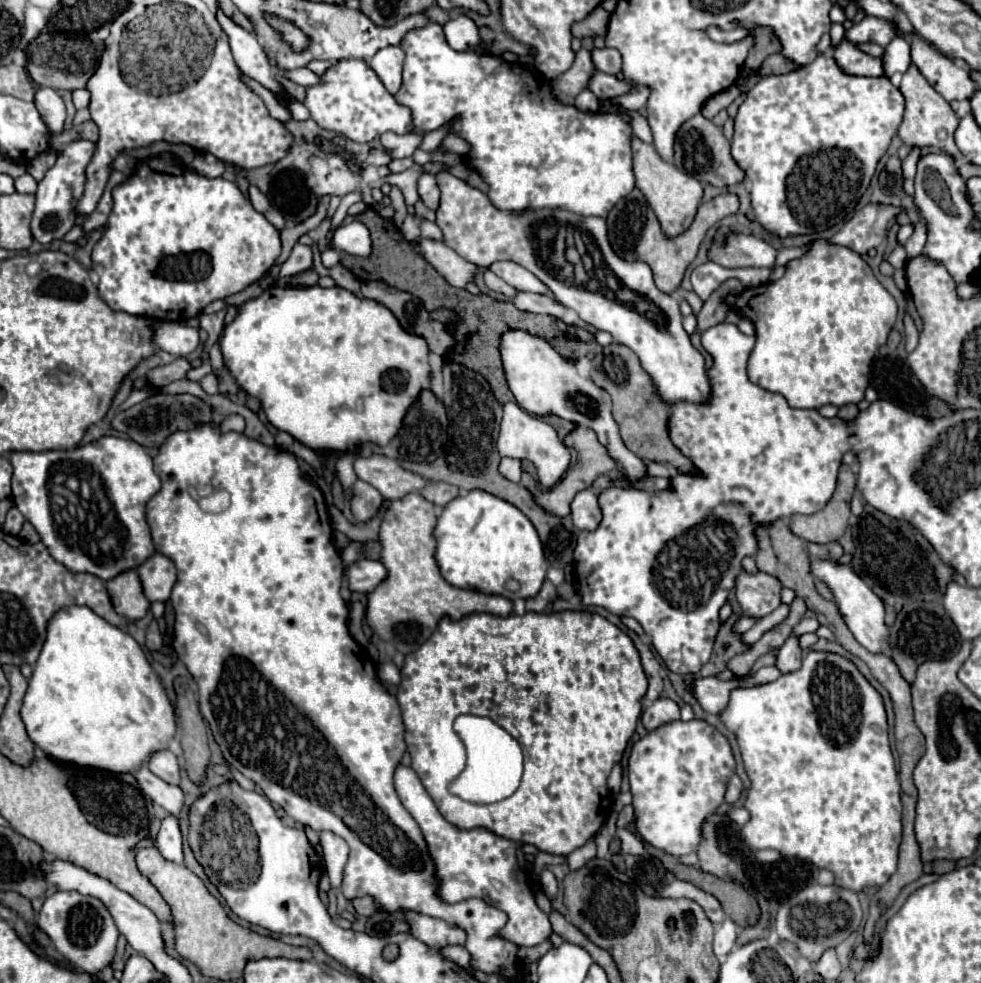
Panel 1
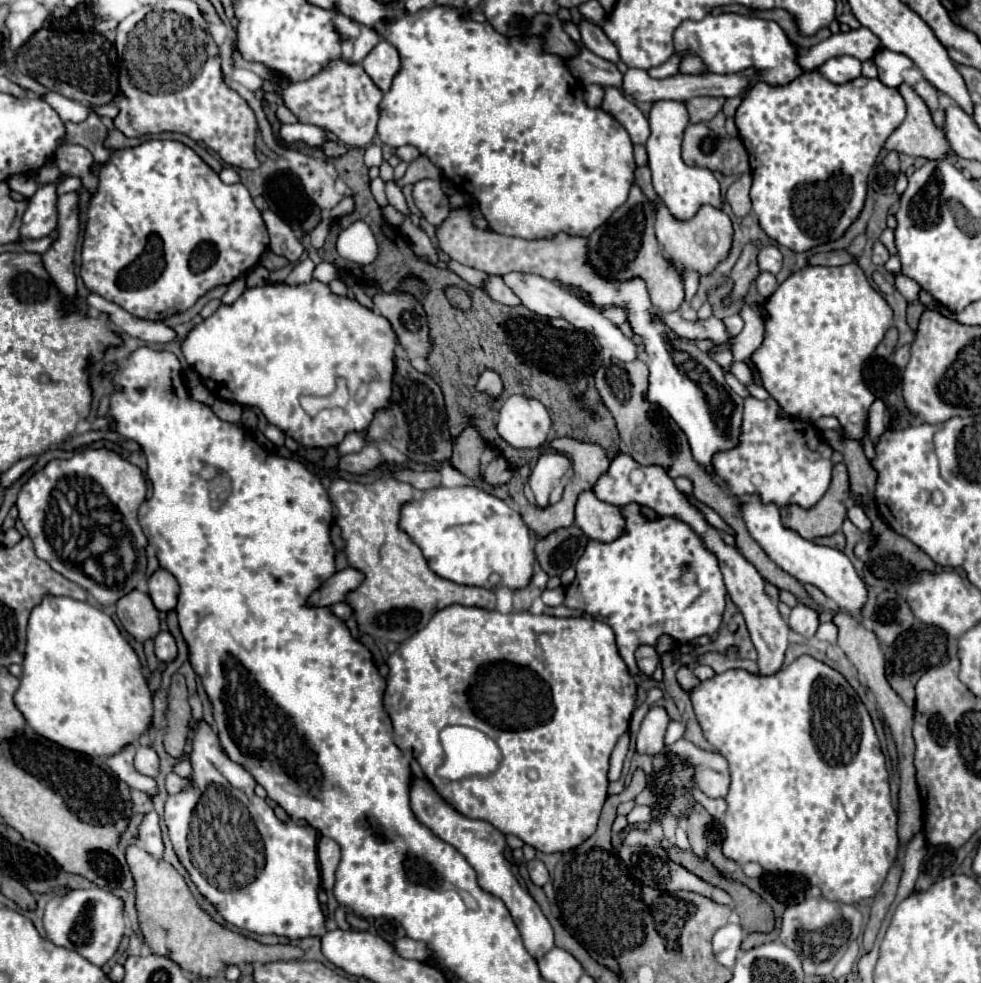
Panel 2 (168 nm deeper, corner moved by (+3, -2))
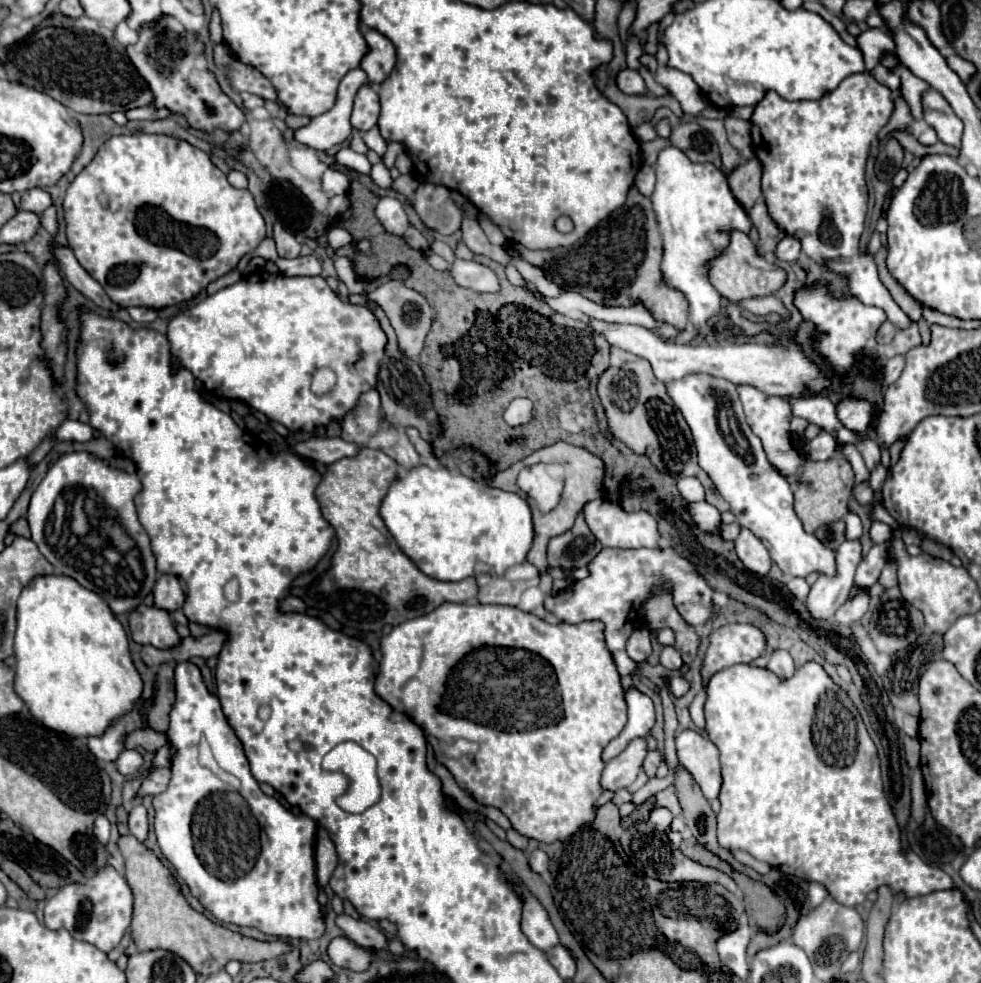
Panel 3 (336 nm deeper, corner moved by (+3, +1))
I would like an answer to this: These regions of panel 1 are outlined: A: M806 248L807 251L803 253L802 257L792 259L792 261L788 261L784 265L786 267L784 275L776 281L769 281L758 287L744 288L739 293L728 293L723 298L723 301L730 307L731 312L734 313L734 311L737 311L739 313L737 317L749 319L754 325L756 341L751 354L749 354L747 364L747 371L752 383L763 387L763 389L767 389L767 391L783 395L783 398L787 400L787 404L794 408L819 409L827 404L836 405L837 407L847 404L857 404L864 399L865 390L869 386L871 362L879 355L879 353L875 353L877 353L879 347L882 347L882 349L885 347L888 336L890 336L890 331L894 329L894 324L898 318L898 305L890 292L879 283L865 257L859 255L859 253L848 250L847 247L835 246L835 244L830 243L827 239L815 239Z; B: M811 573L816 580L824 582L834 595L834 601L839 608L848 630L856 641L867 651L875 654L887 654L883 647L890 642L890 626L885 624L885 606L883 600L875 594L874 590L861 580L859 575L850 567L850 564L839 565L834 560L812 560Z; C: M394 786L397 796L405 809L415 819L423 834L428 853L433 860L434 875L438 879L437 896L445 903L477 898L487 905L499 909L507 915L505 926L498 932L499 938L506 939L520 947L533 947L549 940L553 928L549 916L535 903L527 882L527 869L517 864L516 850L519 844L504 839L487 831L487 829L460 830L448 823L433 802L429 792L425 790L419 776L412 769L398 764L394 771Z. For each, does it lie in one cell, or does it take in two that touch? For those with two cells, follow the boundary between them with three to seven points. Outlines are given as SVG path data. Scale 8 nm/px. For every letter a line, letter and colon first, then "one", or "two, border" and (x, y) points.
A: one
B: one
C: one

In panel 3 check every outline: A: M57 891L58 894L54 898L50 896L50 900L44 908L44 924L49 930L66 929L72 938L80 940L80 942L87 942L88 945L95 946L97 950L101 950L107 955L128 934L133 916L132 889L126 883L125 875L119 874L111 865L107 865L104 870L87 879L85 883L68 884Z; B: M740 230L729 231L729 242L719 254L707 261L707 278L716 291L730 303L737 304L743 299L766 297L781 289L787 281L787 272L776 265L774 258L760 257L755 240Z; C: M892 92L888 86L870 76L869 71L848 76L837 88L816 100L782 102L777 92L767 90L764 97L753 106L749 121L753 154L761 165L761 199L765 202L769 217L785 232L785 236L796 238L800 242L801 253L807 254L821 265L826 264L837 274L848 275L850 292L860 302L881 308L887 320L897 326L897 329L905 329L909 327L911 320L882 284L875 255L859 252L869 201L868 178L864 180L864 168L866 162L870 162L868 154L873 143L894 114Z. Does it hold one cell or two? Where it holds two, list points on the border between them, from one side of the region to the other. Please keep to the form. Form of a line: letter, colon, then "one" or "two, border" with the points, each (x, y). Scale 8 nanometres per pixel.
A: one
B: one
C: one

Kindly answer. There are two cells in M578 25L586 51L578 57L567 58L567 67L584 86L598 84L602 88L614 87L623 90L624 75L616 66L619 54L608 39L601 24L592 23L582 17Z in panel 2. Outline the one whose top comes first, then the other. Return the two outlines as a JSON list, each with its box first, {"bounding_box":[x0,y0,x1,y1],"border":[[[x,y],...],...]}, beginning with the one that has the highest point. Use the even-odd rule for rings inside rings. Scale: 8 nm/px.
[{"bounding_box":[578,17,619,63],"border":[[[582,17],[579,24],[578,30],[581,42],[583,42],[588,53],[602,57],[602,59],[608,60],[611,63],[619,61],[618,51],[612,41],[608,39],[604,30],[602,30],[601,24],[592,23],[592,21],[588,21],[585,17]]]},{"bounding_box":[567,52,624,90],"border":[[[588,52],[578,57],[567,58],[567,67],[584,86],[598,84],[602,88],[614,87],[623,90],[624,75],[616,64]]]}]

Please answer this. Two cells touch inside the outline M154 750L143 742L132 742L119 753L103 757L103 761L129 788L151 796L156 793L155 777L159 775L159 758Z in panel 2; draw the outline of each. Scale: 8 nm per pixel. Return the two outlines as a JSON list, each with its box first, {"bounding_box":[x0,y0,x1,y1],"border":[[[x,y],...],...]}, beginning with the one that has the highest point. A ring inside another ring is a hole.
[{"bounding_box":[103,742,157,796],"border":[[[132,742],[125,745],[119,753],[113,753],[112,756],[103,757],[104,764],[108,765],[117,777],[129,788],[136,789],[148,796],[154,795],[157,790],[157,782],[155,778],[141,775],[134,769],[133,759],[136,754],[136,748],[139,747],[138,742]]]},{"bounding_box":[133,742,159,778],"border":[[[143,742],[139,743],[134,755],[133,764],[134,769],[146,775],[147,777],[155,778],[159,775],[159,758],[157,752],[150,746],[146,746]]]}]

